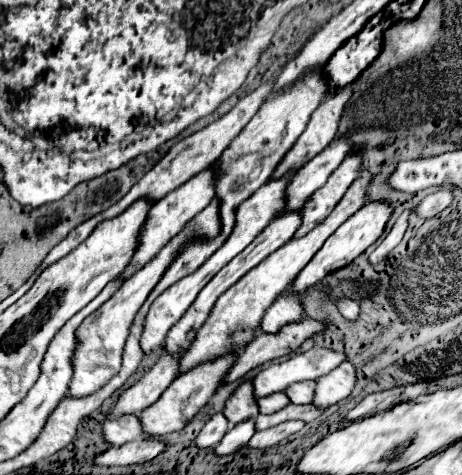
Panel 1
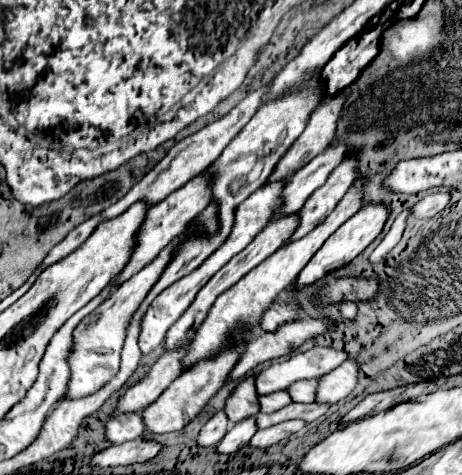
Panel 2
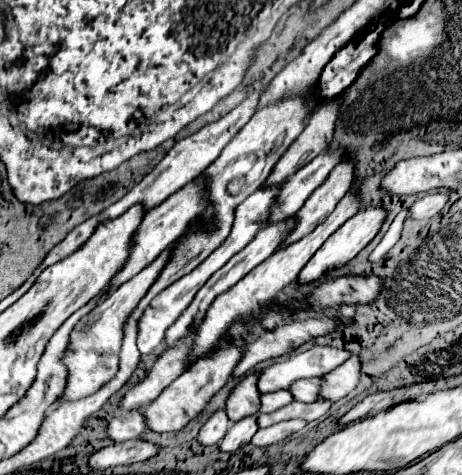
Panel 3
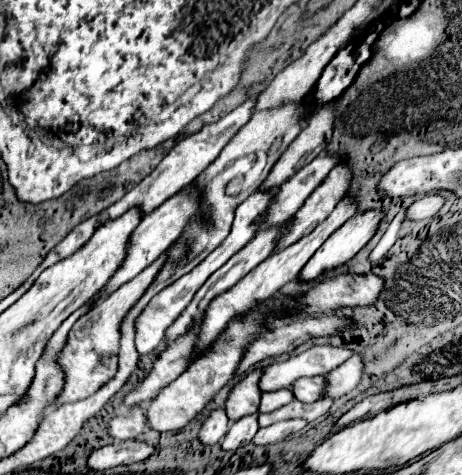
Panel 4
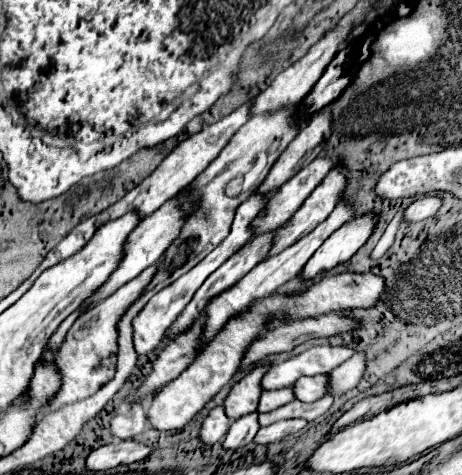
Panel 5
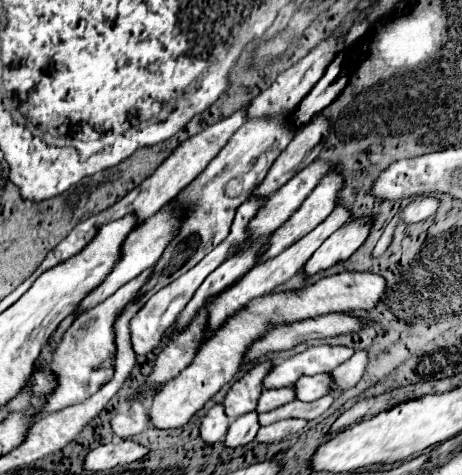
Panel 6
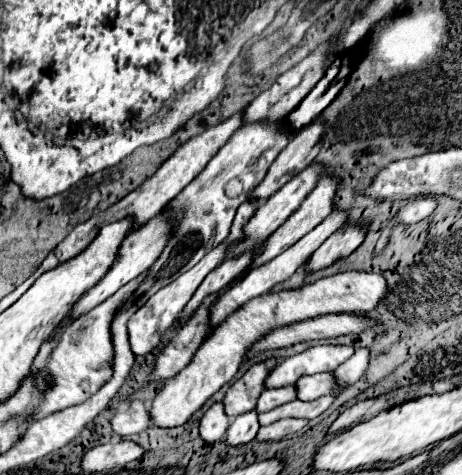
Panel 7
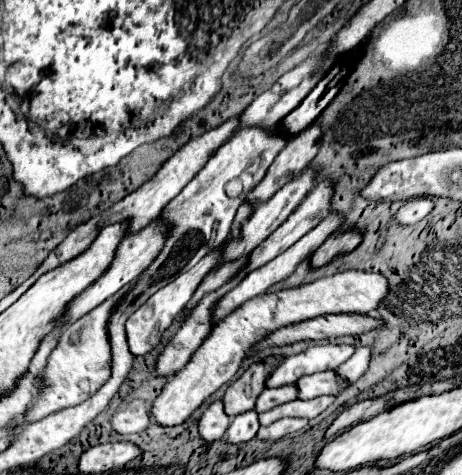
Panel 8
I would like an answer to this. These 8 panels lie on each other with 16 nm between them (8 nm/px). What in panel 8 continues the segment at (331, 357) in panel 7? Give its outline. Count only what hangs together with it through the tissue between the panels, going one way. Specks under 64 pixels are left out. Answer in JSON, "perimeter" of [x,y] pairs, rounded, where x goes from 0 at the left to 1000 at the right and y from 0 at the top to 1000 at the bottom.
{"perimeter":[[[693,724],[662,733],[649,745],[623,749],[576,800],[580,817],[602,817],[615,808],[636,808],[649,792],[727,779],[740,762],[749,762],[766,745],[766,728],[749,724]]]}

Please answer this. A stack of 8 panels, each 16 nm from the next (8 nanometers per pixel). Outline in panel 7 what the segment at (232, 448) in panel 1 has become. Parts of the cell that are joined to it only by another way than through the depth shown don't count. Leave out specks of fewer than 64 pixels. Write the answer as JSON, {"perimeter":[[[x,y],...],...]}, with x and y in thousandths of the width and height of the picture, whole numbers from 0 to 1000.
{"perimeter":[[[545,863],[545,867],[532,867],[532,872],[519,872],[502,884],[498,901],[494,901],[494,918],[489,918],[489,935],[532,935],[541,931],[545,922],[554,922],[554,909],[558,909],[563,893],[558,893],[558,872]]]}

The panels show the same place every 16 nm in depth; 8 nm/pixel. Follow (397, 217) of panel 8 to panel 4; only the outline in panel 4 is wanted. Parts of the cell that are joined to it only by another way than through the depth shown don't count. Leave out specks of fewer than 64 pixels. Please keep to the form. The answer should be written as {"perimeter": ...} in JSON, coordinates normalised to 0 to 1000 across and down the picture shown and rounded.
{"perimeter":[[[922,408],[905,417],[883,442],[879,442],[879,463],[918,463],[935,459],[961,429],[961,413],[952,408]]]}

